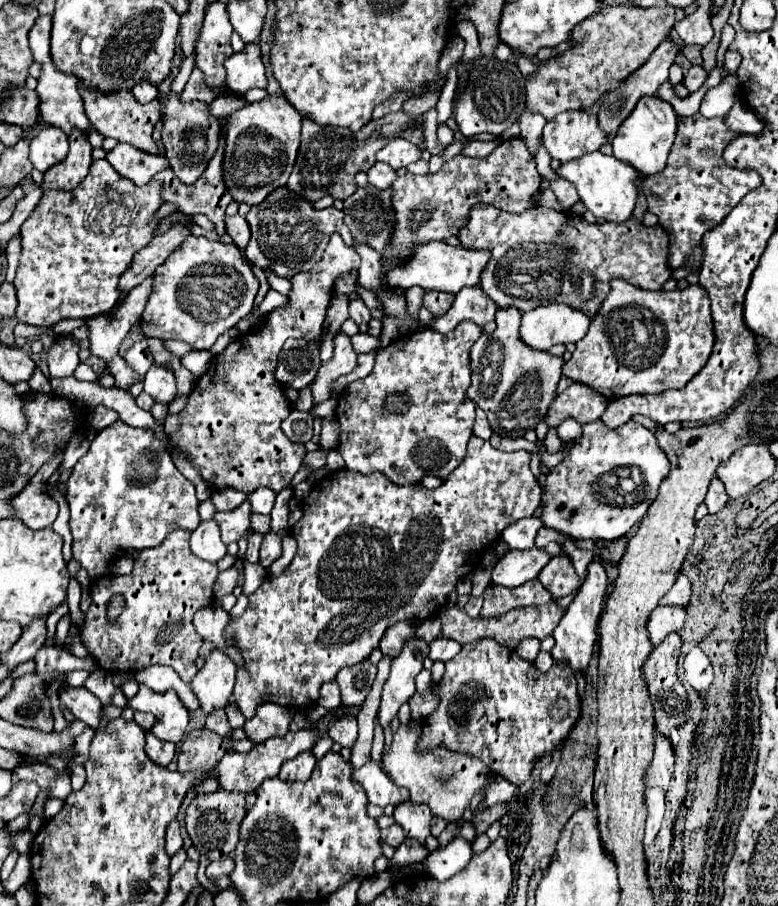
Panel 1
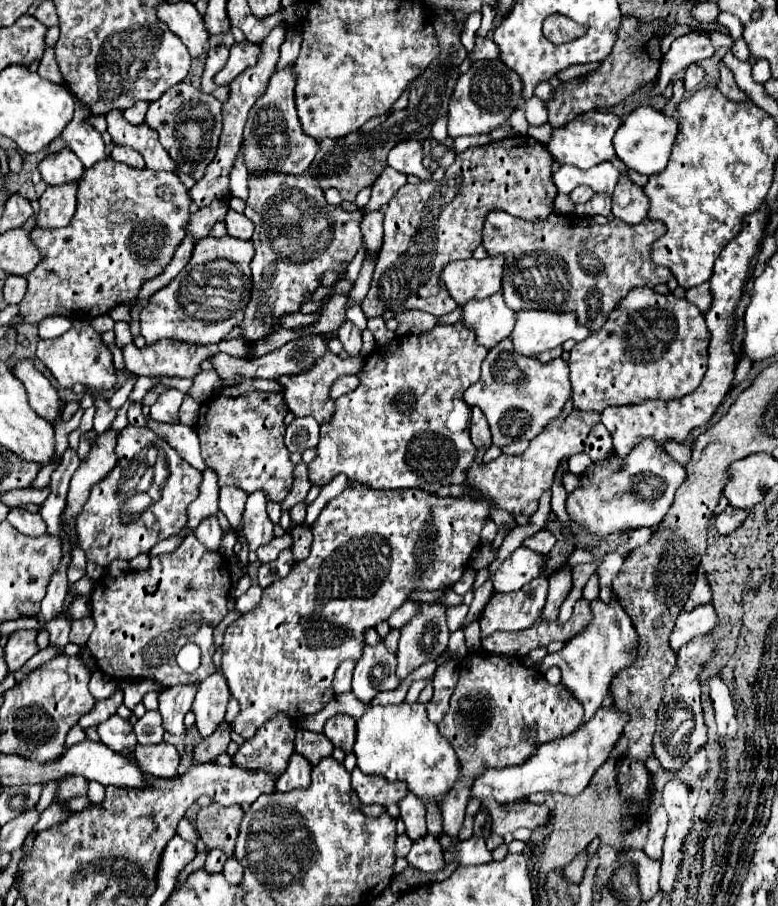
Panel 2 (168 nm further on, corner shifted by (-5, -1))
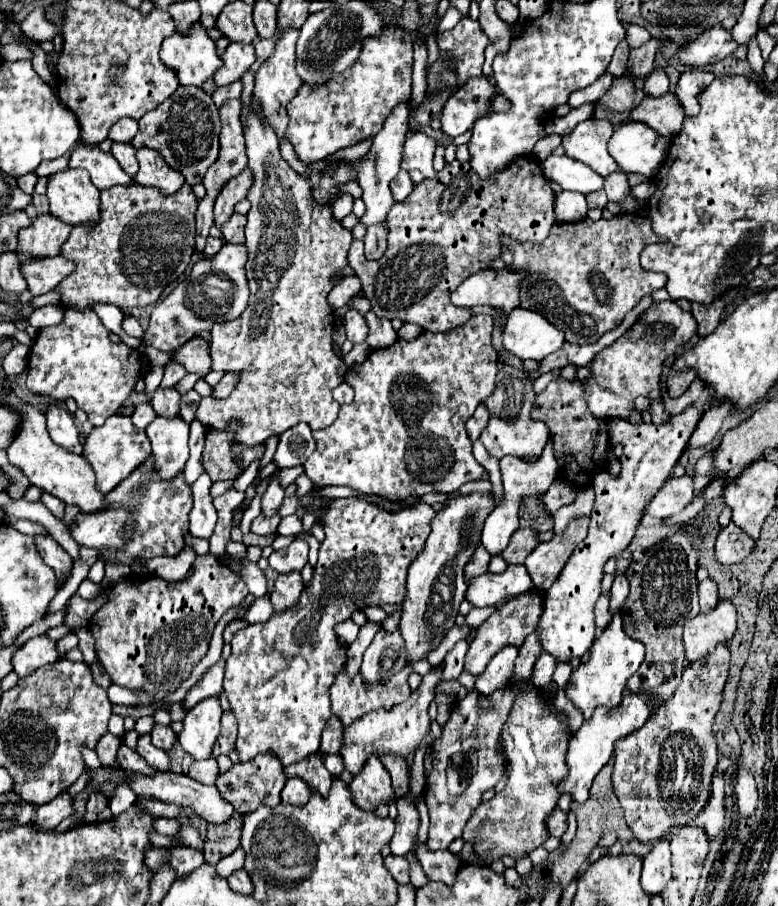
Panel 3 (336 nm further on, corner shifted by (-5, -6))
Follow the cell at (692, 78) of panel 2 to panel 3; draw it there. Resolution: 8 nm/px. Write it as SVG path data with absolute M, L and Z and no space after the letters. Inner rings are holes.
M686 70L676 86L676 94L686 110L688 116L696 116L698 114L698 94L702 88L706 88L710 82L714 80L712 72L706 70Z

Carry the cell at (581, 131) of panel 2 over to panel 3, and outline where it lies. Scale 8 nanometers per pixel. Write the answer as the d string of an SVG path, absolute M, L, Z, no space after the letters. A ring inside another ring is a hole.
M586 120L570 132L570 136L562 138L562 146L566 150L566 156L584 162L594 172L608 176L618 170L616 160L608 154L606 142L614 134L614 126L608 120Z

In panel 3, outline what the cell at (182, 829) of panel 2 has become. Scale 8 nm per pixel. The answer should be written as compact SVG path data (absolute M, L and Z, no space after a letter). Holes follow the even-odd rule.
M158 818L156 820L156 832L158 834L168 834L168 836L174 836L178 834L178 828L180 828L180 822L176 818Z

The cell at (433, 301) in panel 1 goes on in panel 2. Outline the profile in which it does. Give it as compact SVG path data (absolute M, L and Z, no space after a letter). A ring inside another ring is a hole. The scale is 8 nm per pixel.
M518 135L518 137L510 137L510 139L504 139L504 141L496 141L496 143L490 143L490 145L482 145L482 147L470 147L462 153L458 153L456 161L446 169L446 181L432 181L432 183L418 183L418 185L404 185L394 197L392 201L388 203L386 211L384 211L384 243L382 243L382 249L378 253L378 259L376 259L376 269L374 269L374 275L372 275L372 283L370 283L370 291L366 295L366 299L362 301L362 311L366 317L374 317L374 315L382 315L384 311L396 311L396 313L402 313L402 311L412 311L412 309L420 309L420 311L426 311L426 313L432 313L434 317L442 317L442 315L448 315L456 309L456 303L454 299L448 295L446 287L442 285L440 281L440 273L442 269L450 263L450 261L458 261L458 259L470 259L474 249L482 243L482 227L484 227L484 219L486 215L492 211L492 209L498 209L498 211L506 211L510 215L518 215L520 219L524 221L544 221L552 211L554 211L554 199L558 195L556 191L556 185L552 181L552 167L554 159L552 155L548 153L548 149L538 143L536 139L528 137L528 135Z

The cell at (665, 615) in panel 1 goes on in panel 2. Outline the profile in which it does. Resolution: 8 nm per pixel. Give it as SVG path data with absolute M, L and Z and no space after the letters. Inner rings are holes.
M712 603L700 605L694 611L684 611L676 619L674 631L670 635L672 651L680 651L690 639L710 633L716 625L718 625L718 613Z

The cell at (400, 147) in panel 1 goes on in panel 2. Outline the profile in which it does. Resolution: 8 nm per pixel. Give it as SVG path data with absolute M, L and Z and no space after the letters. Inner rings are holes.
M418 139L402 141L388 153L390 167L394 167L396 171L402 171L402 173L418 175L422 181L430 181L432 171L422 163L422 159L424 159L424 151L422 151L422 143Z

